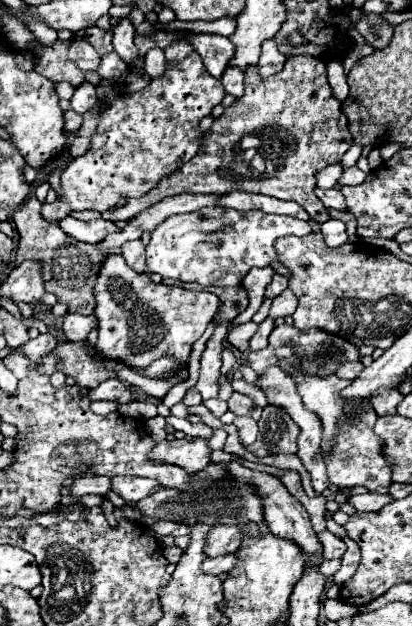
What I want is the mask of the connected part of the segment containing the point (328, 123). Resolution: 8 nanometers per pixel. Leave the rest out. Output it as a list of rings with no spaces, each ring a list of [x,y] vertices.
[[[290,57],[284,63],[284,69],[276,73],[274,77],[264,79],[258,73],[258,65],[250,65],[244,69],[246,75],[246,91],[240,99],[236,99],[224,113],[218,117],[204,133],[204,143],[200,153],[184,163],[178,171],[172,175],[164,177],[152,191],[148,191],[142,197],[128,199],[126,205],[122,207],[112,207],[102,213],[104,219],[118,221],[124,219],[128,221],[130,217],[136,217],[142,209],[162,201],[164,197],[170,195],[180,195],[180,193],[226,193],[226,191],[248,191],[248,193],[262,193],[268,197],[276,199],[290,199],[296,201],[300,207],[310,213],[310,219],[316,223],[324,223],[330,219],[326,207],[322,201],[316,197],[314,187],[316,187],[316,173],[322,171],[324,167],[338,163],[342,155],[350,149],[352,137],[348,131],[348,119],[342,113],[342,101],[338,101],[332,93],[332,87],[328,85],[326,79],[326,65],[320,57]]]

